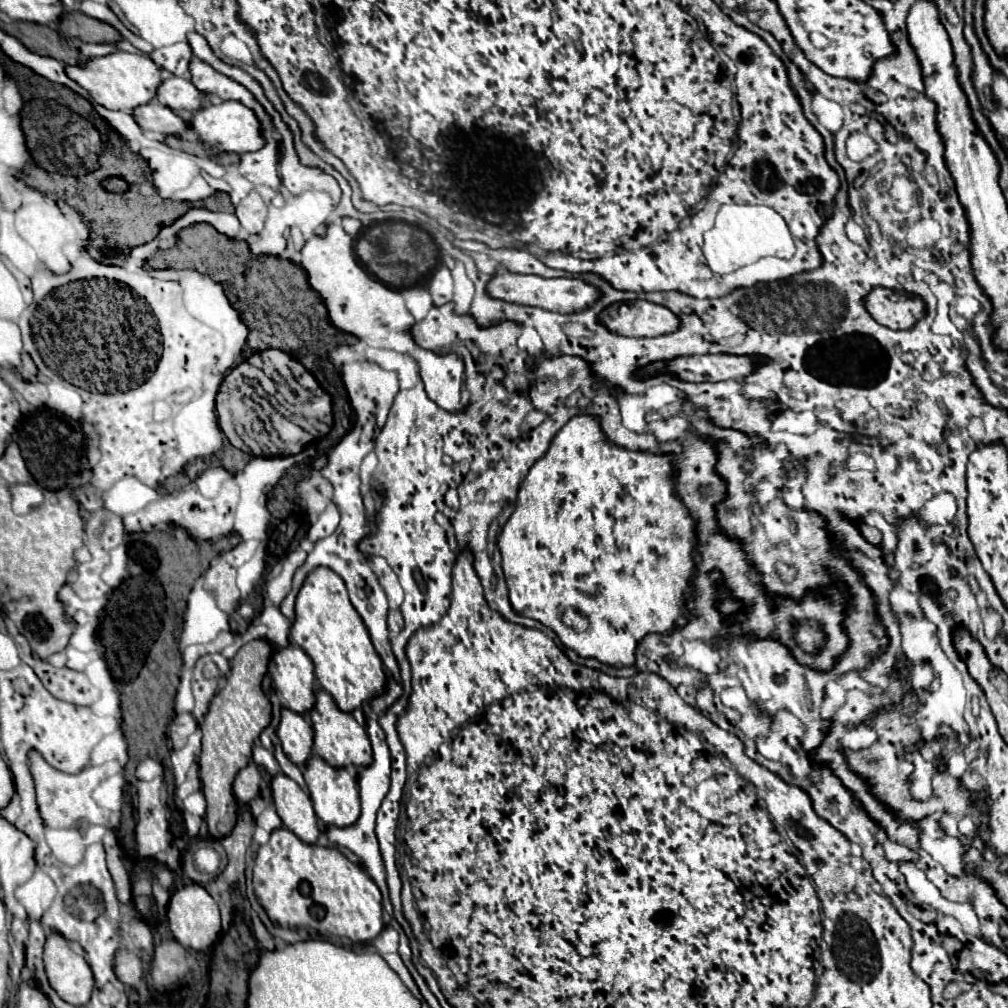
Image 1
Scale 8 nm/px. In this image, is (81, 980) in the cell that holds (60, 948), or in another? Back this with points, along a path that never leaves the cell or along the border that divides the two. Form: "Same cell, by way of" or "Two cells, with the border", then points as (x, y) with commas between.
Same cell, by way of (69, 965)

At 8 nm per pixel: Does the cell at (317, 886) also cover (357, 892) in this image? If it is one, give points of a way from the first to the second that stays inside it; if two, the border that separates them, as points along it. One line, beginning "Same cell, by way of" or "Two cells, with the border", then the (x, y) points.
Same cell, by way of (350, 885)

